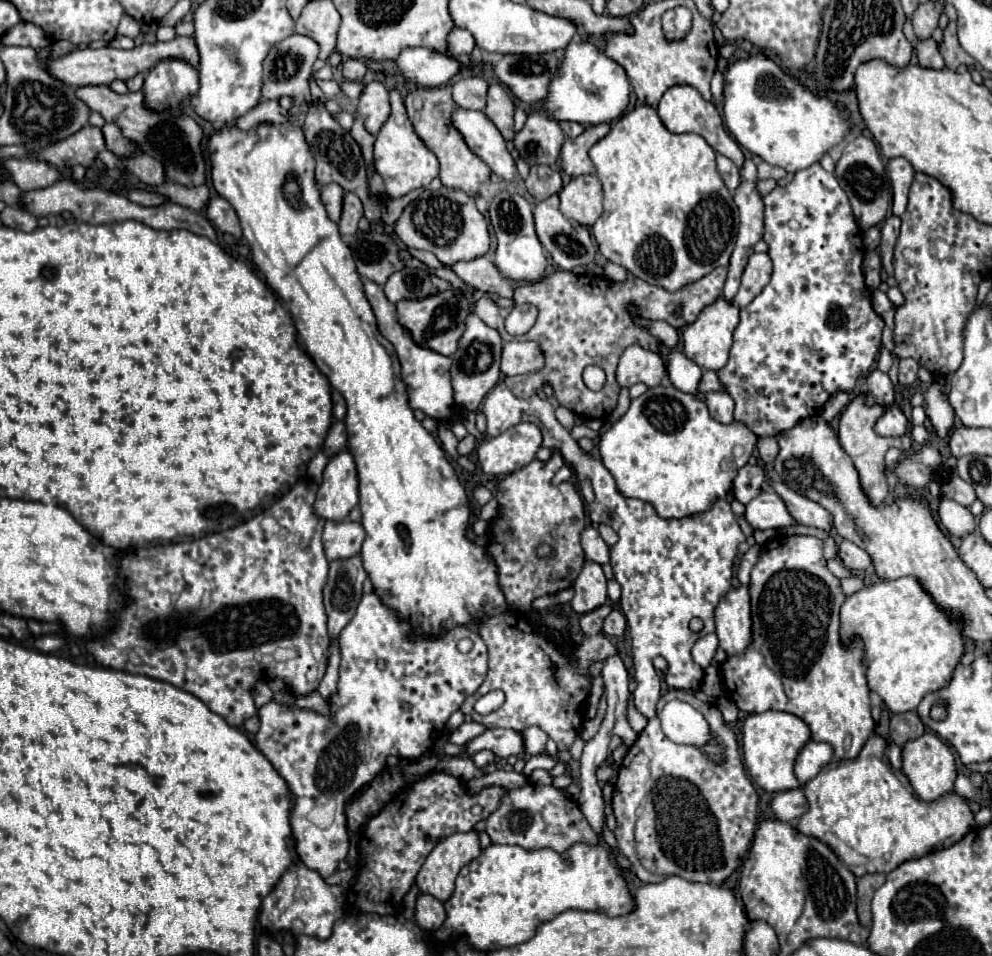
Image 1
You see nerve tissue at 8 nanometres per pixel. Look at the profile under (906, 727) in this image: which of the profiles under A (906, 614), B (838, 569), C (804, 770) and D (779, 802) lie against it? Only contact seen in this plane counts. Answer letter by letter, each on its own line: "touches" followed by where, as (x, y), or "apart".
A: touches (903, 712)
B: apart
C: apart
D: apart

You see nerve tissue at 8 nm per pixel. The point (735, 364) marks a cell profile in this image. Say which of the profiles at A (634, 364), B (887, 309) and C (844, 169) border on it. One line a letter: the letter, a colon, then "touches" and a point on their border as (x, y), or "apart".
A: apart
B: touches (875, 311)
C: touches (849, 201)

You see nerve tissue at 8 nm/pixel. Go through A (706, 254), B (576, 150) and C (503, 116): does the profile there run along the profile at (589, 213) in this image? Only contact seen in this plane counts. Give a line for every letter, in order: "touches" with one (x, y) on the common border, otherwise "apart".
A: touches (602, 200)
B: touches (581, 175)
C: apart

